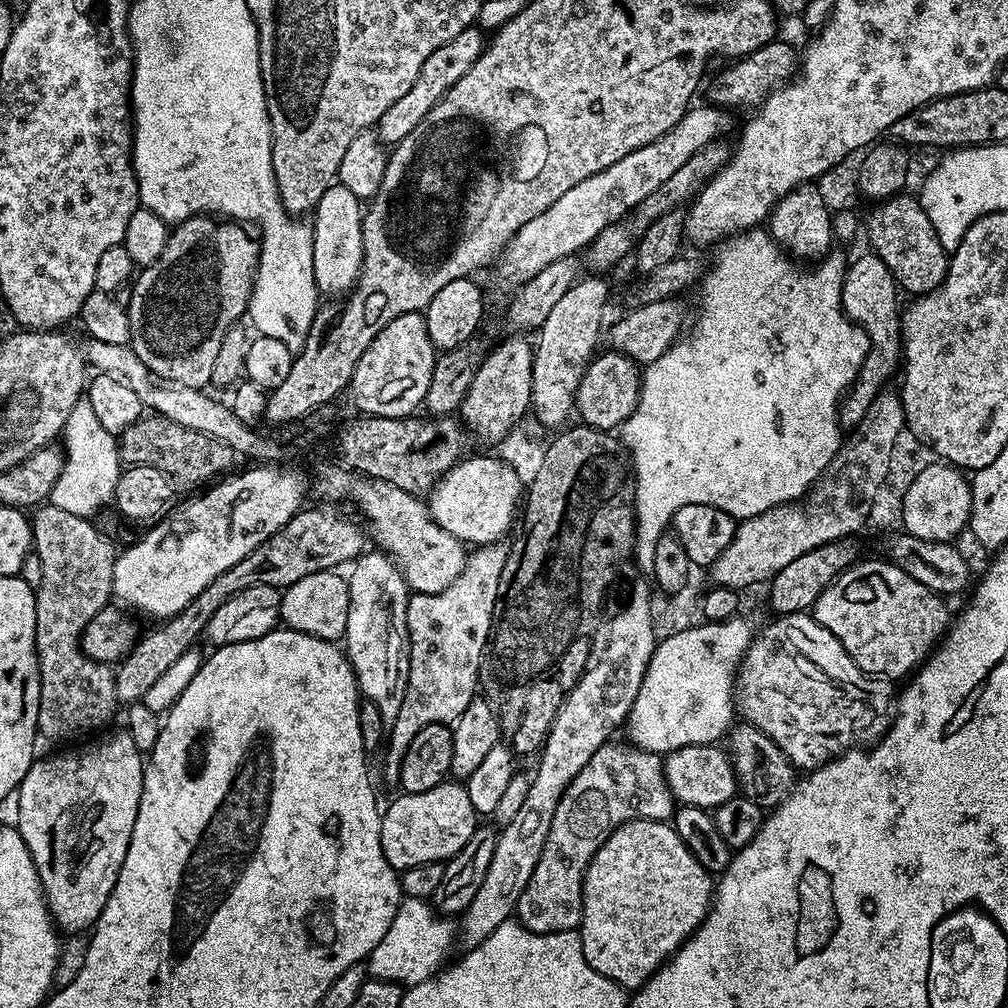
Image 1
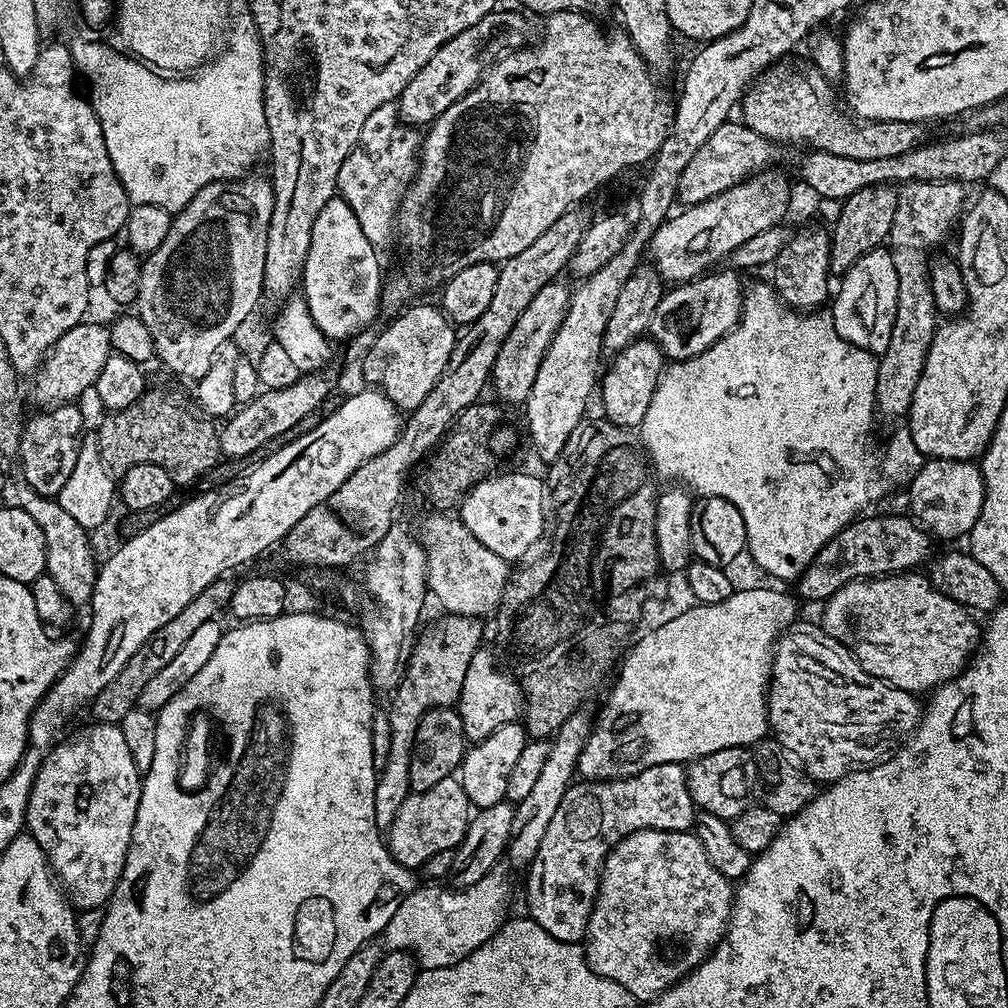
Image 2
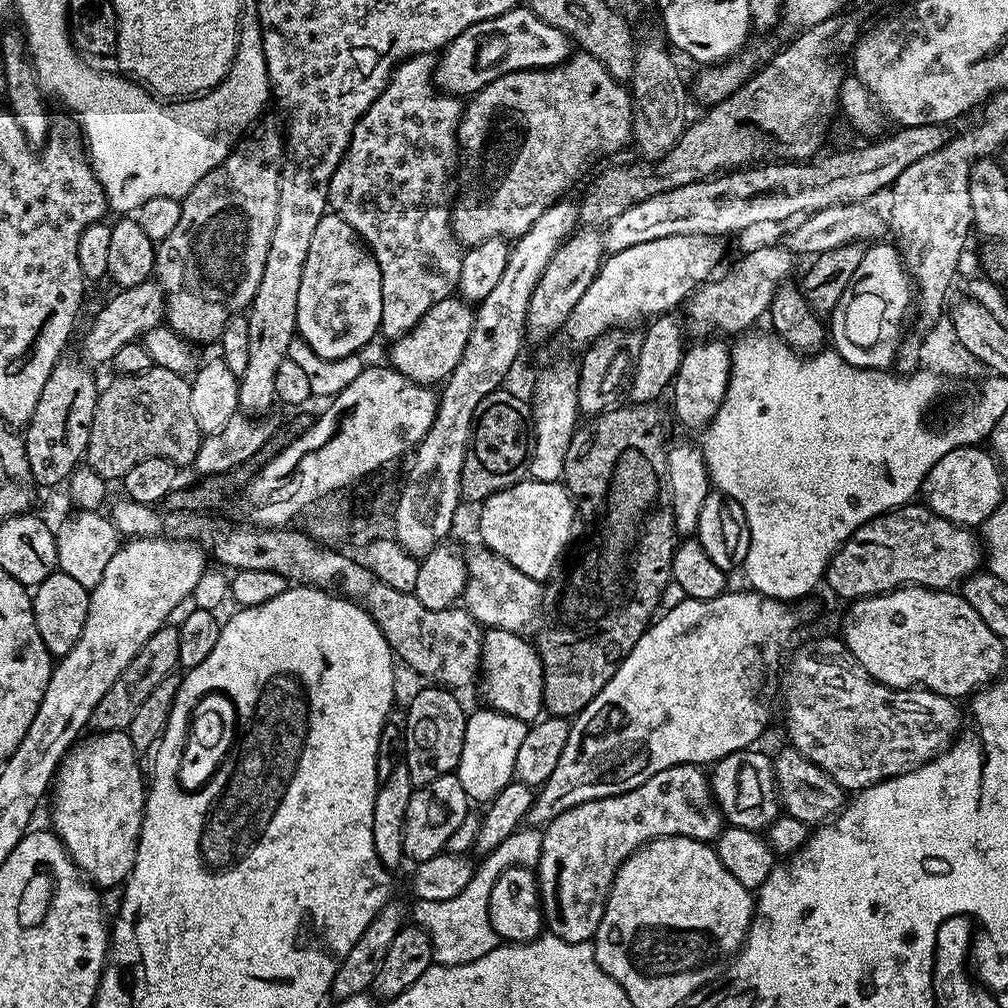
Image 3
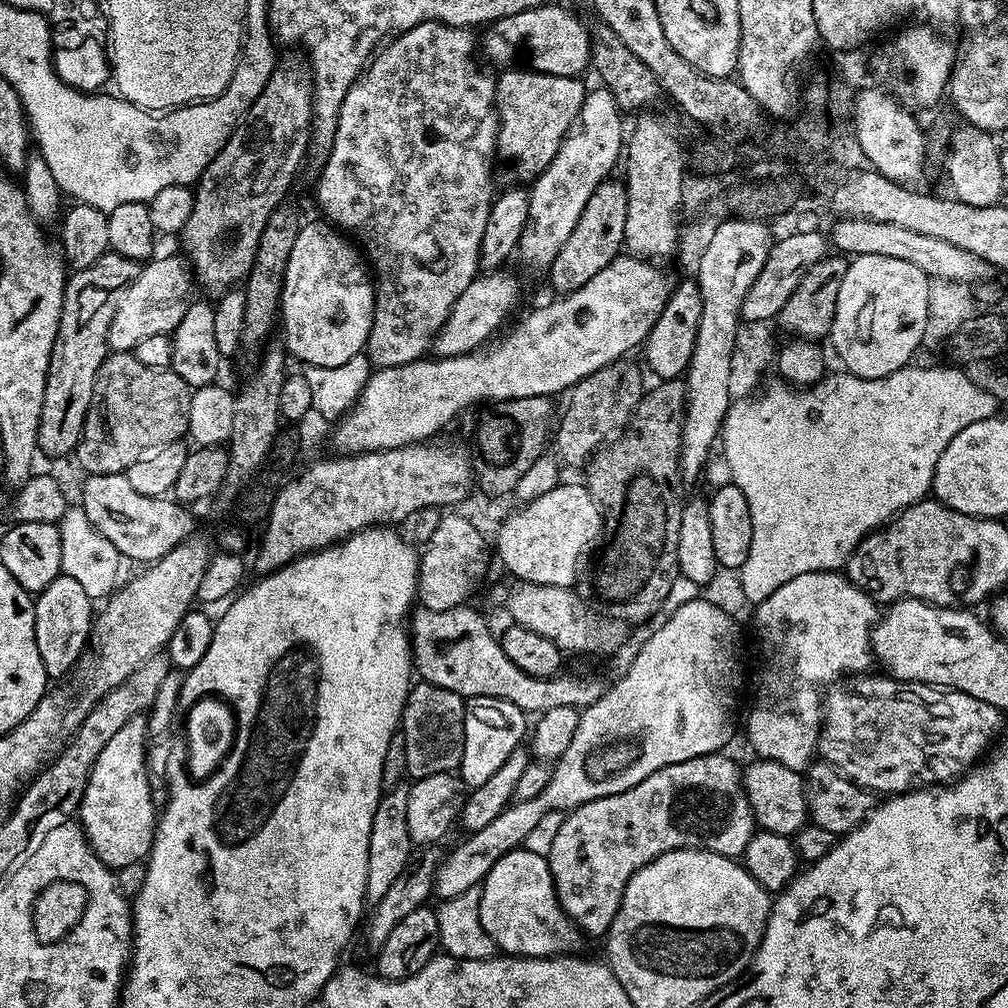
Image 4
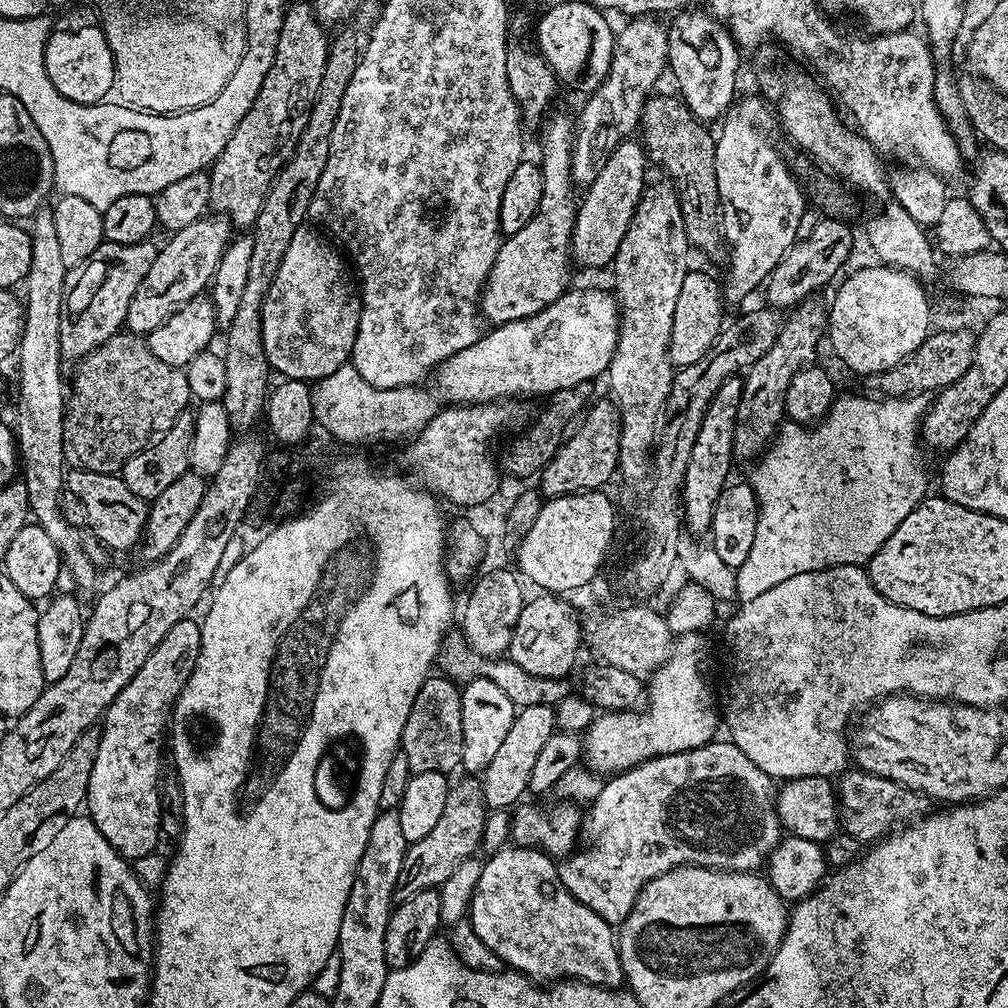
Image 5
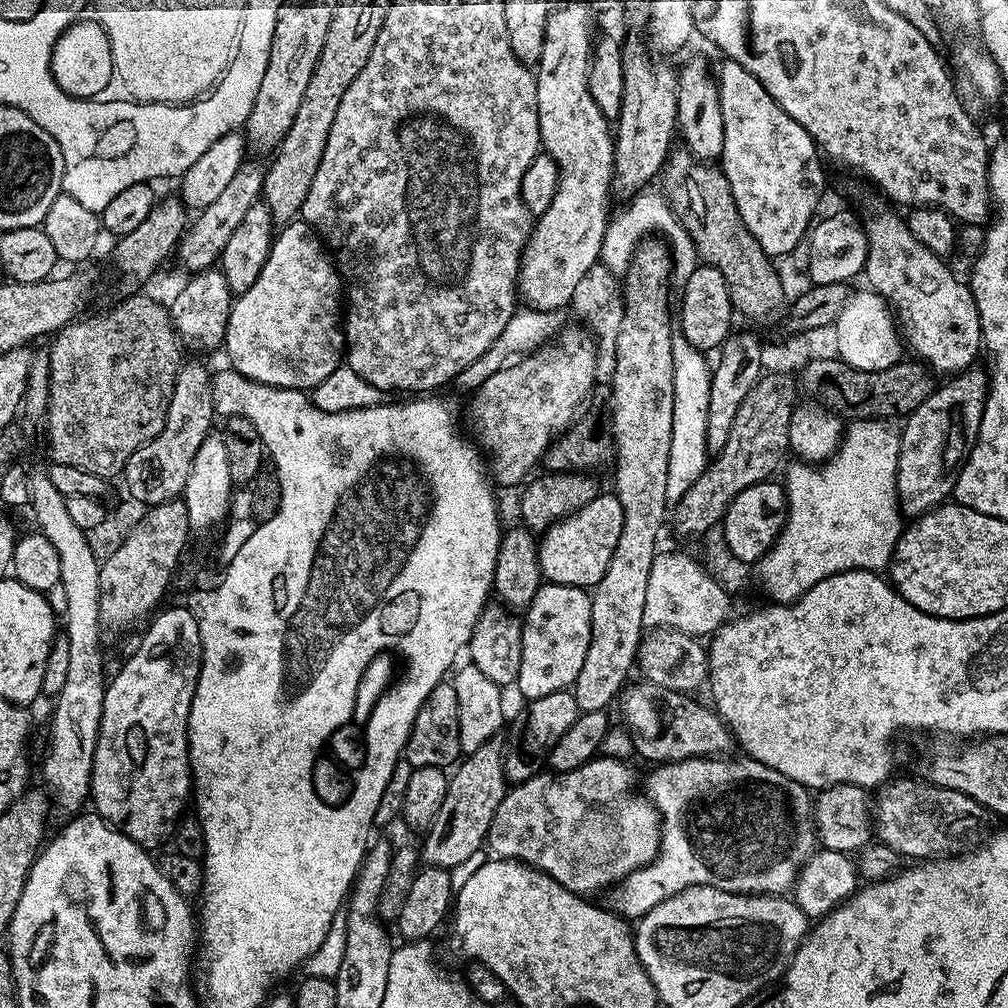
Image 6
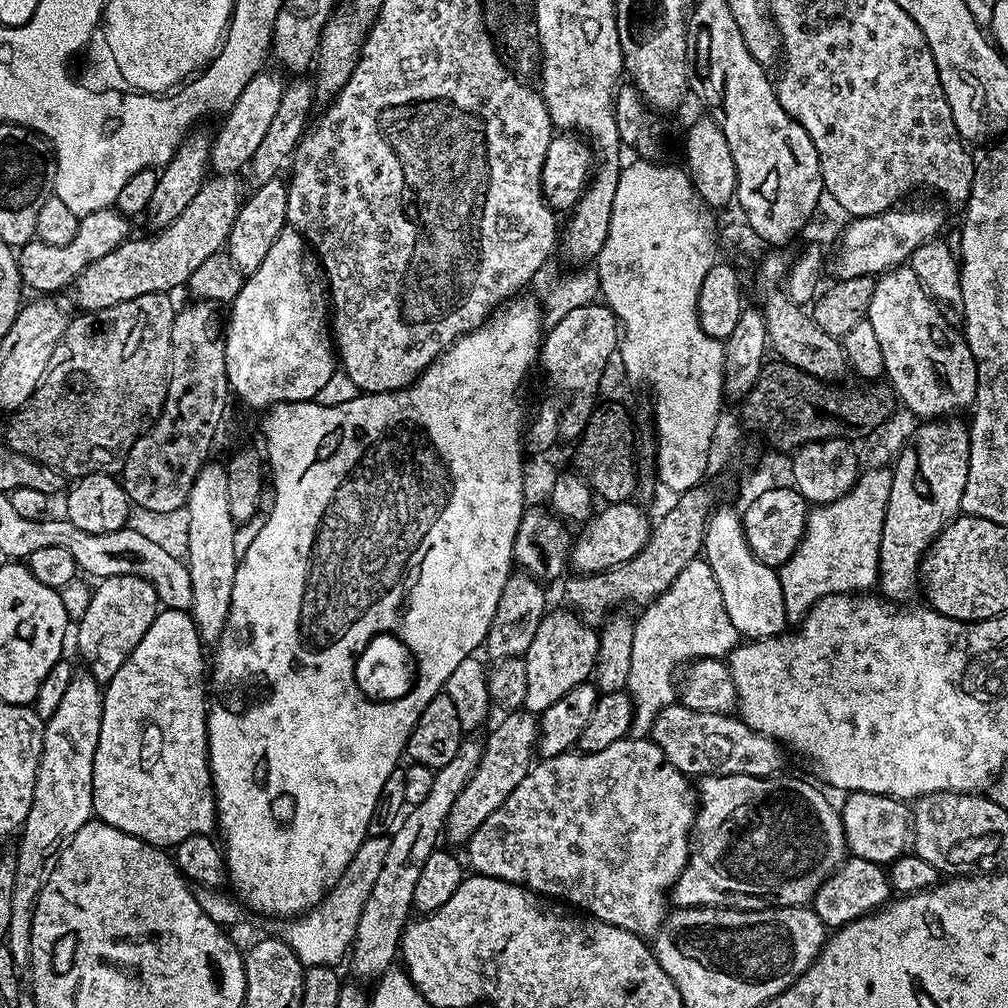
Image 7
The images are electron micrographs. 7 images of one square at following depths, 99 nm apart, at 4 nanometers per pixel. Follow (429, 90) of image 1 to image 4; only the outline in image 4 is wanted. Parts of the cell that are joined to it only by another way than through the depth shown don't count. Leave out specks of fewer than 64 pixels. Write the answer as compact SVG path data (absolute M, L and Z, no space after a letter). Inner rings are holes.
M546 2L541 8L527 8L518 14L510 14L501 20L493 20L491 24L483 29L482 52L488 55L488 60L492 64L497 64L497 69L504 70L515 60L521 60L521 65L527 66L534 72L545 72L551 76L574 76L579 77L580 72L589 71L592 59L592 37L589 25L584 25L572 12L567 12L564 8L552 2Z

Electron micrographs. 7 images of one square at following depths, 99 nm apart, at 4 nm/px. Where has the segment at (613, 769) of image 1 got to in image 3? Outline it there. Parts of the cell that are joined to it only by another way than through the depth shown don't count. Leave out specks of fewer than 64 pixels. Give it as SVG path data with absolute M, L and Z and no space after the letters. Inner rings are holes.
M678 764L670 766L668 769L662 770L651 776L646 782L642 782L642 786L638 786L629 792L623 792L617 796L607 796L606 798L598 798L590 802L582 802L578 806L574 806L570 810L566 810L562 814L558 814L558 818L554 818L543 829L544 837L542 838L542 850L540 862L535 866L536 882L540 886L540 911L544 913L544 922L547 931L553 936L562 938L566 942L582 942L589 943L595 937L598 930L598 922L602 922L602 914L606 910L606 902L608 895L612 889L614 878L618 874L618 870L622 866L622 862L626 862L626 858L630 858L630 854L634 854L639 848L648 844L651 840L657 840L663 836L685 836L686 838L694 838L705 842L715 841L720 834L720 829L725 827L726 821L720 815L720 807L716 805L716 800L712 796L712 785L709 777L706 775L703 767L695 764Z

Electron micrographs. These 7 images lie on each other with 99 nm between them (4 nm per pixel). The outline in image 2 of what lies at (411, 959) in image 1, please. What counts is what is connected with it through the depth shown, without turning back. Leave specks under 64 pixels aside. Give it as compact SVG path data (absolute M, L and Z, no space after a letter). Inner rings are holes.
M498 863L491 868L489 874L474 886L468 888L449 888L444 890L438 884L418 886L406 898L400 900L398 909L384 927L382 942L389 951L411 951L421 969L444 969L446 966L457 964L468 956L478 946L482 946L492 937L507 917L508 898L510 896L509 867Z

